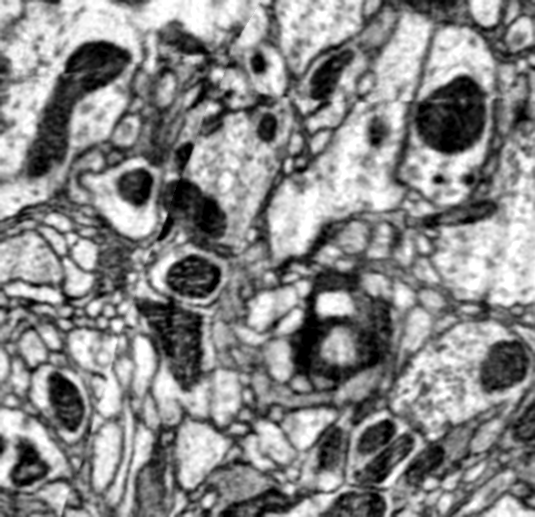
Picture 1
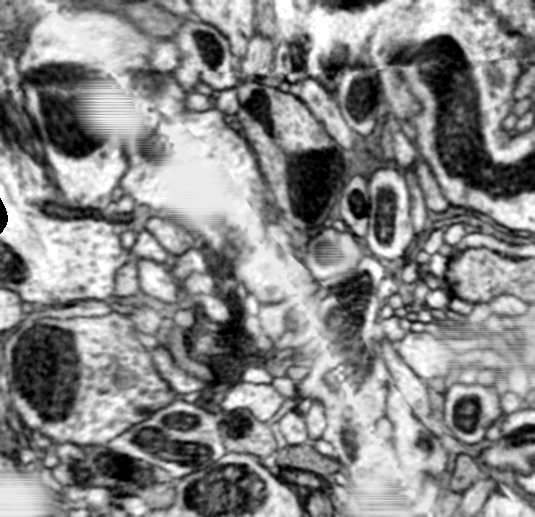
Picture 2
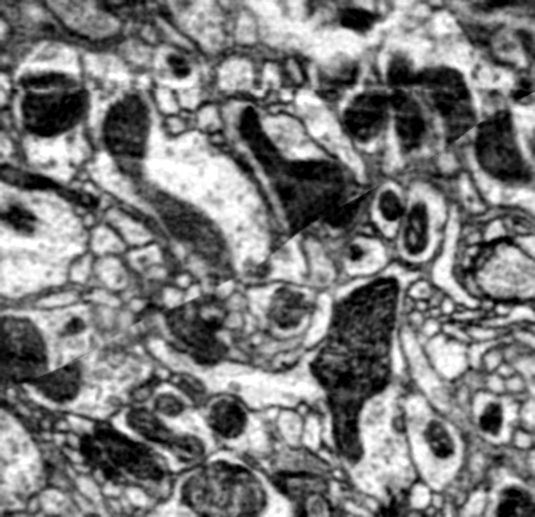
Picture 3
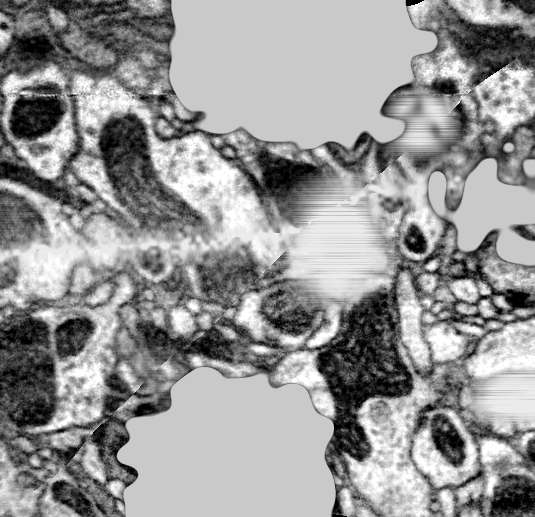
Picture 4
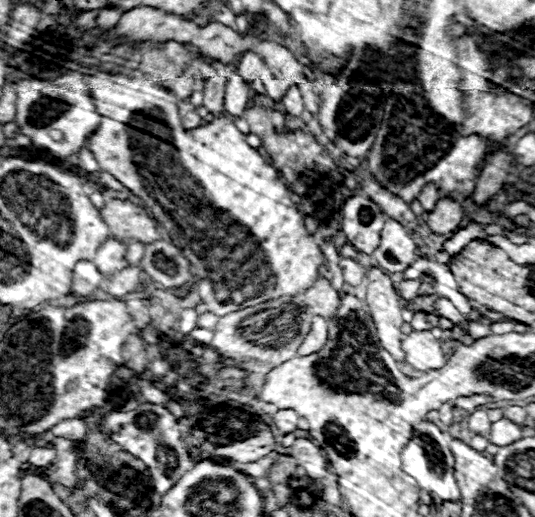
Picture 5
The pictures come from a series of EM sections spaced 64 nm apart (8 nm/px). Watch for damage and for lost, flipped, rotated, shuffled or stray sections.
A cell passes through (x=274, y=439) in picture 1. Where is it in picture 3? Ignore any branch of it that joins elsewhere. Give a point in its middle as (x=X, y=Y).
(x=290, y=426)

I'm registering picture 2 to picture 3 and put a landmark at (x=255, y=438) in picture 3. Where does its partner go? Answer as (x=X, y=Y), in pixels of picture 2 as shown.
(x=262, y=440)

